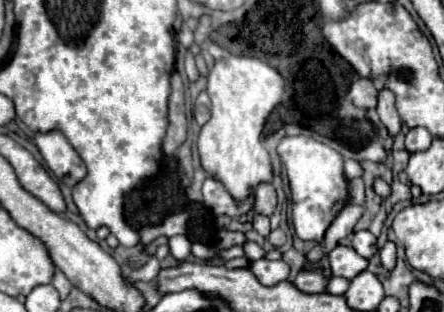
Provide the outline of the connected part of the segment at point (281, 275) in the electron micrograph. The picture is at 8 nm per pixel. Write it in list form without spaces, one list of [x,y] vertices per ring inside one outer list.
[[[257,260],[251,266],[251,272],[263,286],[275,286],[289,278],[289,264],[285,260]]]

